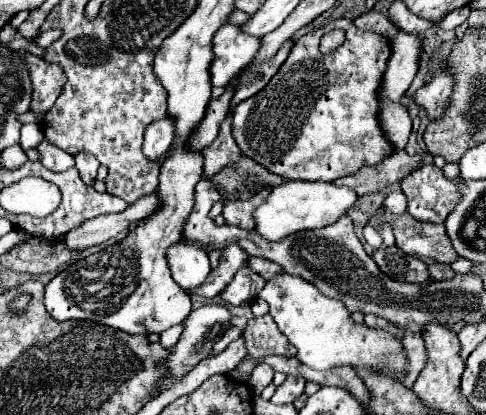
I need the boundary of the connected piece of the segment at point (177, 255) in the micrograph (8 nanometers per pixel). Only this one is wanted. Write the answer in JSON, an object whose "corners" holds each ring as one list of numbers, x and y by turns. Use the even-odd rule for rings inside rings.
{"corners":[[178,242,168,250,168,264,172,270,172,278,184,290,198,288,210,274,208,254,184,242]]}

